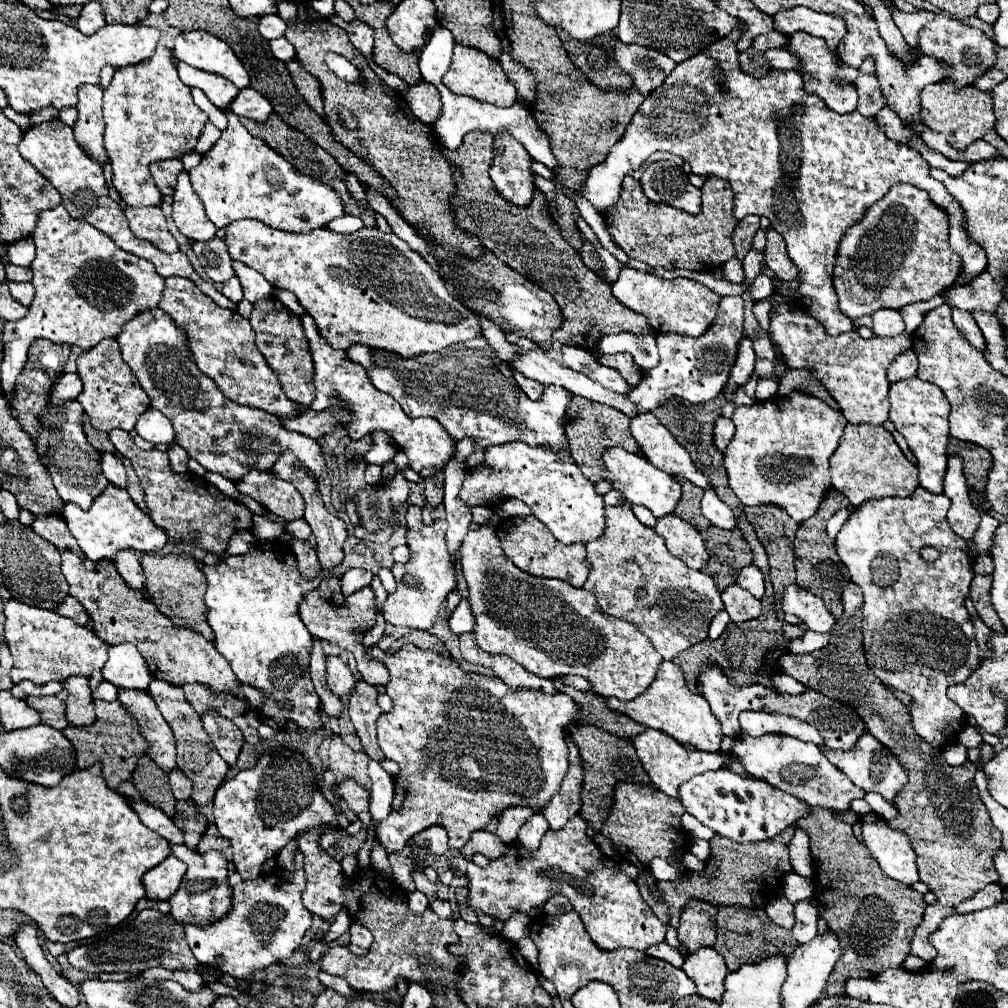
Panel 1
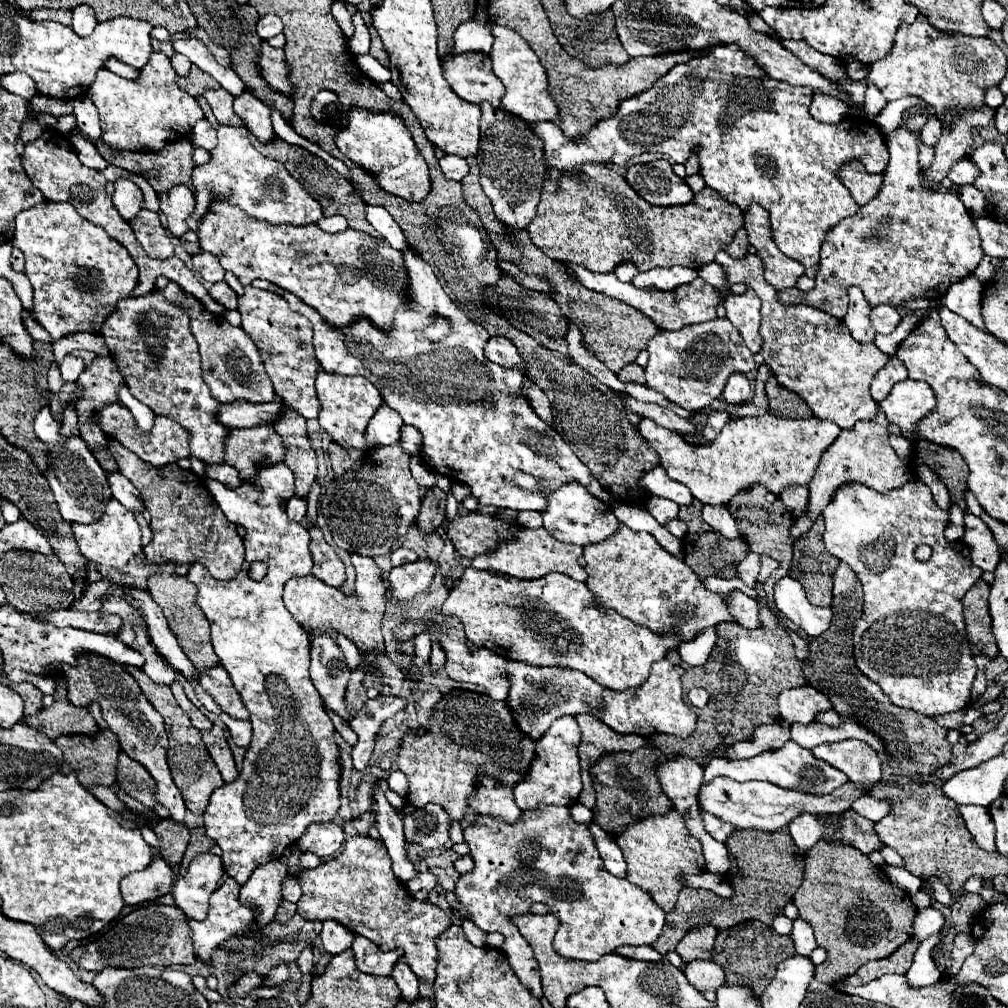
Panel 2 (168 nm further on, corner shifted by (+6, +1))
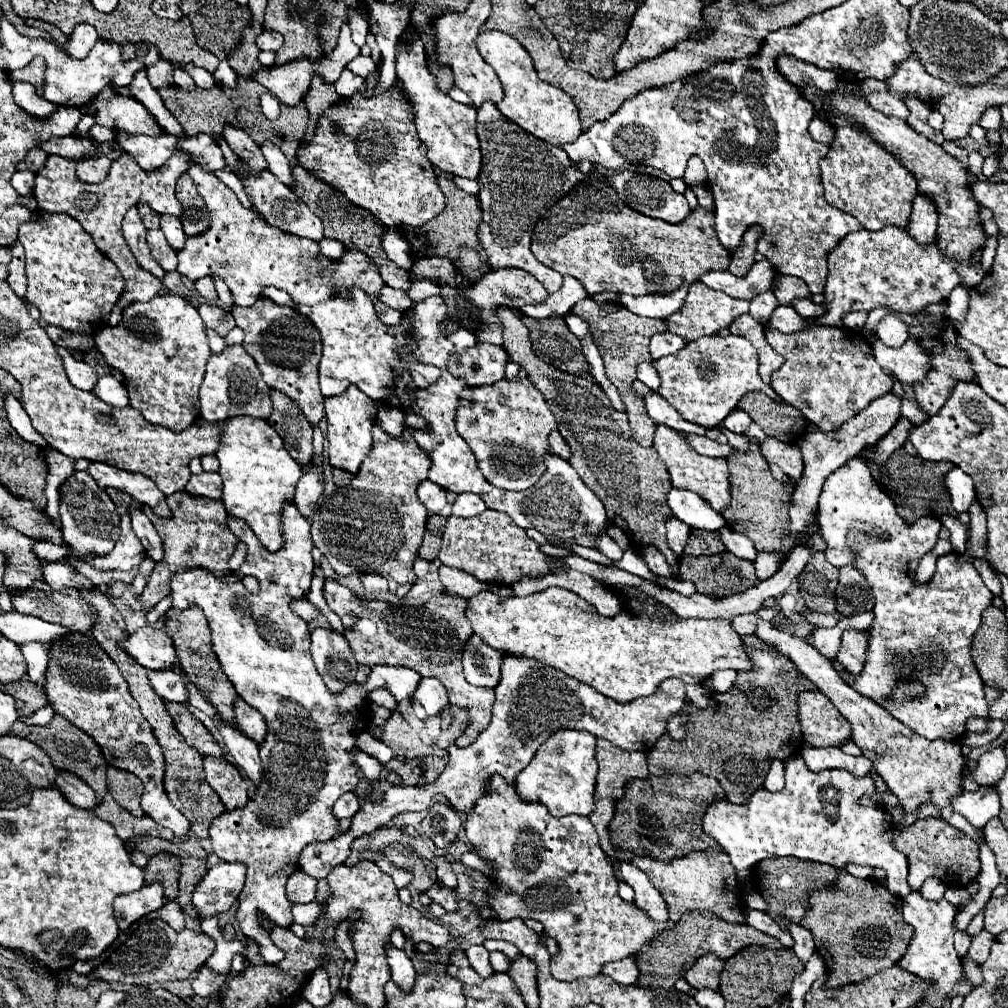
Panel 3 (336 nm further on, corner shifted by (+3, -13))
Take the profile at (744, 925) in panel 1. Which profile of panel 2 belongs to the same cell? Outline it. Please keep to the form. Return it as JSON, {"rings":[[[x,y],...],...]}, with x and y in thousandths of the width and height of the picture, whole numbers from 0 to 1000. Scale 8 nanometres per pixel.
{"rings":[[[742,913],[740,917],[730,917],[728,921],[712,923],[706,952],[718,960],[720,976],[742,976],[746,978],[750,988],[754,988],[760,976],[764,976],[764,972],[768,970],[770,958],[788,946],[788,935],[784,929],[774,929],[764,919],[752,913]]]}

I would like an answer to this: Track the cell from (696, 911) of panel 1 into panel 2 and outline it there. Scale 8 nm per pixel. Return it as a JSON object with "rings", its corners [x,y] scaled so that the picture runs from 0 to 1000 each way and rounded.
{"rings":[[[698,917],[696,921],[685,921],[685,925],[681,925],[681,929],[673,935],[671,944],[677,948],[679,954],[687,954],[687,952],[702,952],[706,946],[706,938],[710,933],[710,921],[706,917]]]}

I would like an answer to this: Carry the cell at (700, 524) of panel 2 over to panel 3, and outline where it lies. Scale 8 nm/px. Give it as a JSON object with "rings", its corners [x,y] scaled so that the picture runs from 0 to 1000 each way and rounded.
{"rings":[[[688,526],[686,538],[682,540],[678,550],[682,550],[682,552],[707,552],[707,550],[715,550],[715,548],[719,548],[719,542],[713,534],[713,528]]]}

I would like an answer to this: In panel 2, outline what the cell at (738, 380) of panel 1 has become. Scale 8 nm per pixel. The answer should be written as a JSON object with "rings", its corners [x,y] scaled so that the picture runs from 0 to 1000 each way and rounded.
{"rings":[[[728,369],[728,373],[724,373],[724,377],[720,379],[718,397],[732,401],[732,399],[740,399],[742,395],[744,395],[744,379],[742,379],[740,371]]]}

